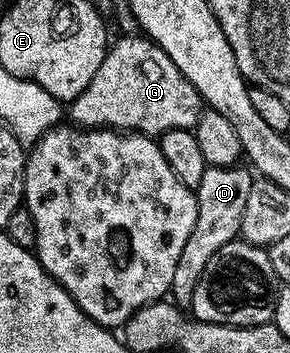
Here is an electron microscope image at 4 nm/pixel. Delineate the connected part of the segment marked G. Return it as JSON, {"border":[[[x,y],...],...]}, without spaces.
{"border":[[[125,33],[122,39],[114,38],[108,51],[103,57],[103,65],[91,77],[91,85],[83,89],[81,99],[85,103],[85,111],[81,111],[81,103],[70,102],[67,107],[74,124],[82,129],[107,127],[122,133],[140,133],[150,137],[159,137],[164,131],[171,129],[196,128],[203,114],[203,100],[195,85],[179,71],[175,61],[167,57],[167,53],[154,43],[152,39],[141,33]]]}

